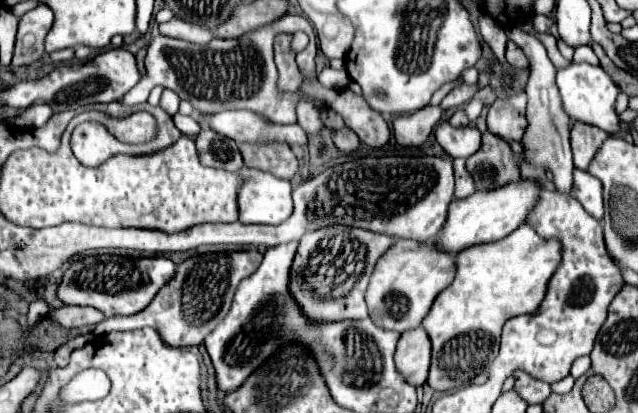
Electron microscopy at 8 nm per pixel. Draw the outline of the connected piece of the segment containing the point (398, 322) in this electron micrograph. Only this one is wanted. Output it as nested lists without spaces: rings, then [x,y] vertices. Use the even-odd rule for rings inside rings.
[[[397,239],[395,245],[379,257],[367,287],[367,307],[373,323],[399,333],[419,327],[435,297],[453,283],[455,273],[455,255],[441,251],[435,239],[429,243]]]

